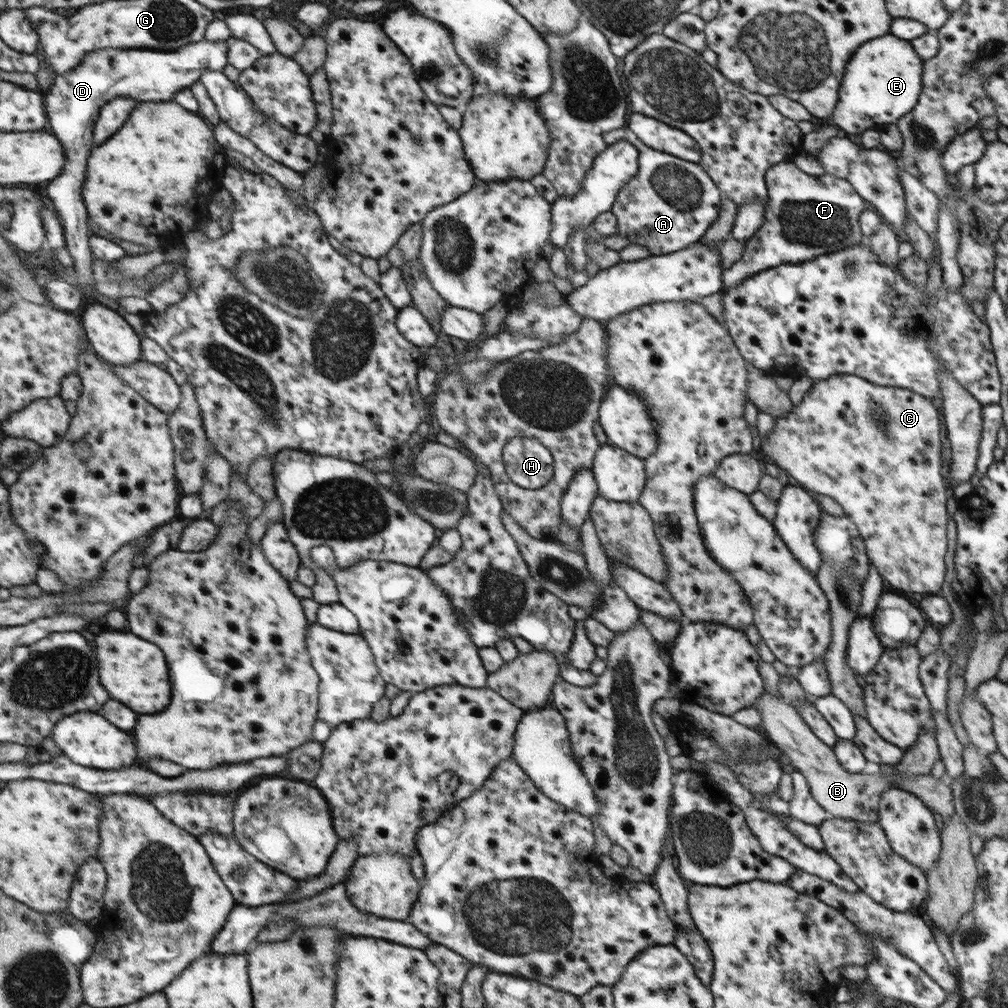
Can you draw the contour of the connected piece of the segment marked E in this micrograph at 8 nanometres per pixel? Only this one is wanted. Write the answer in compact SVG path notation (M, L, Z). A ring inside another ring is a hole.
M892 34L862 44L846 68L846 84L842 84L842 100L838 100L838 112L833 112L832 122L852 134L860 134L869 128L888 126L898 122L900 116L912 111L920 88L924 90L922 60L912 46Z

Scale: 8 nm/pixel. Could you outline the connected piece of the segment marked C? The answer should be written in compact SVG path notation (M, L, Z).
M832 375L826 380L817 380L810 387L810 390L802 398L802 402L793 404L791 412L786 416L775 418L776 428L774 432L762 442L762 450L770 456L775 465L787 471L787 473L798 481L798 484L807 489L811 494L833 498L843 509L844 515L856 522L865 546L868 549L869 561L872 562L875 570L891 586L899 590L910 590L910 592L935 592L938 594L942 584L946 584L946 524L948 524L948 508L946 508L946 486L942 478L942 422L940 414L934 408L929 398L920 396L906 388L896 388L890 385L877 385L866 380L865 377L854 375Z

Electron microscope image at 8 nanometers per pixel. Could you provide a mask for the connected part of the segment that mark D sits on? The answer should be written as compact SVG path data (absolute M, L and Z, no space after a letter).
M206 39L188 44L176 52L107 49L91 53L72 72L58 75L51 93L46 96L46 109L53 132L66 146L67 164L64 173L46 184L46 187L52 206L63 220L68 249L78 274L76 284L80 287L90 292L96 290L100 283L94 276L96 256L91 245L91 216L84 200L84 184L88 179L89 161L96 146L94 130L105 106L122 96L134 96L142 102L174 101L178 93L202 81L206 70L223 71L229 64L229 49L229 42L211 42Z

